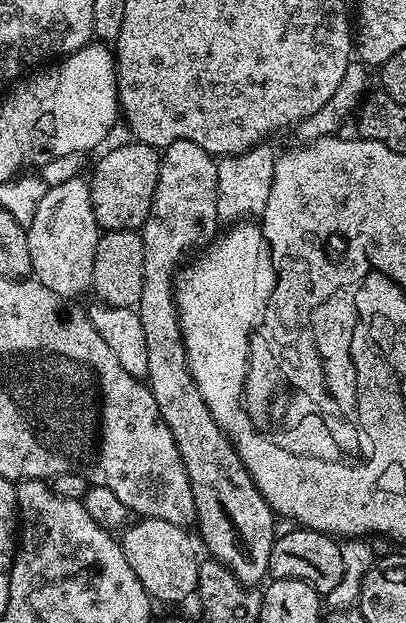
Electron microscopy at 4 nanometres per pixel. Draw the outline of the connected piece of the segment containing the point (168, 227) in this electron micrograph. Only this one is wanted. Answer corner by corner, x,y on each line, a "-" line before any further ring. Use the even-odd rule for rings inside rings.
186,140
171,142
160,157
155,198
145,225
139,229
143,242
143,294
135,311
143,322
143,334
147,334
147,383
163,422
167,422
167,430
175,438
175,446
179,446
179,458
183,458
195,498
195,528
201,531
201,540
209,551
206,553
231,570
241,584
257,586
269,576
275,513
250,478
233,443
215,422
211,410
207,410
199,386
195,386
181,337
177,301
173,298
175,273
182,267
184,256
196,244
208,245
219,228
217,160
203,146

